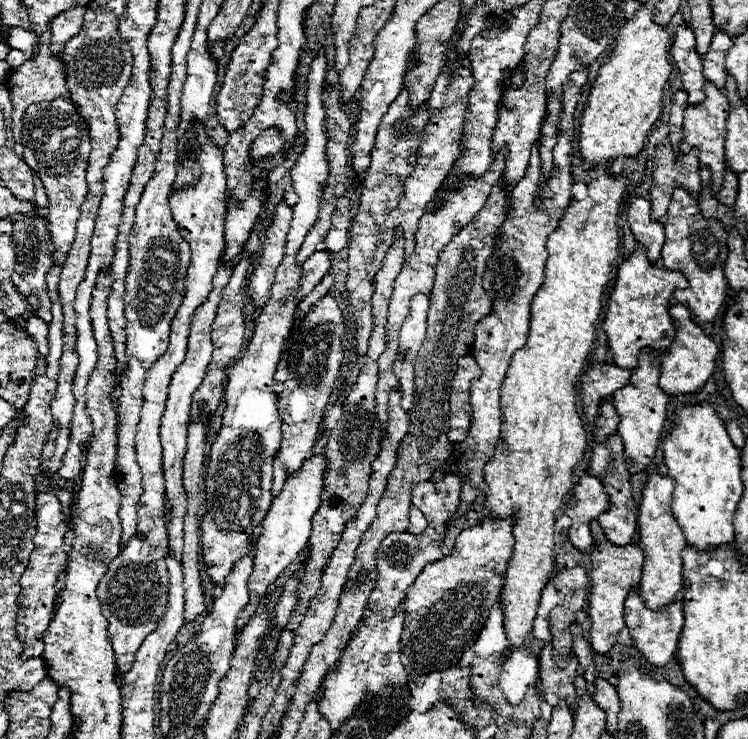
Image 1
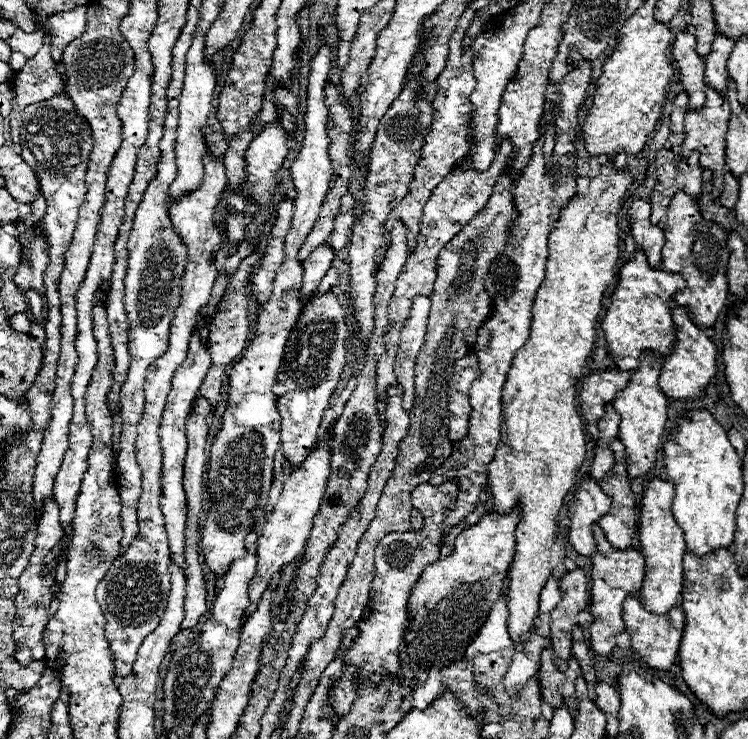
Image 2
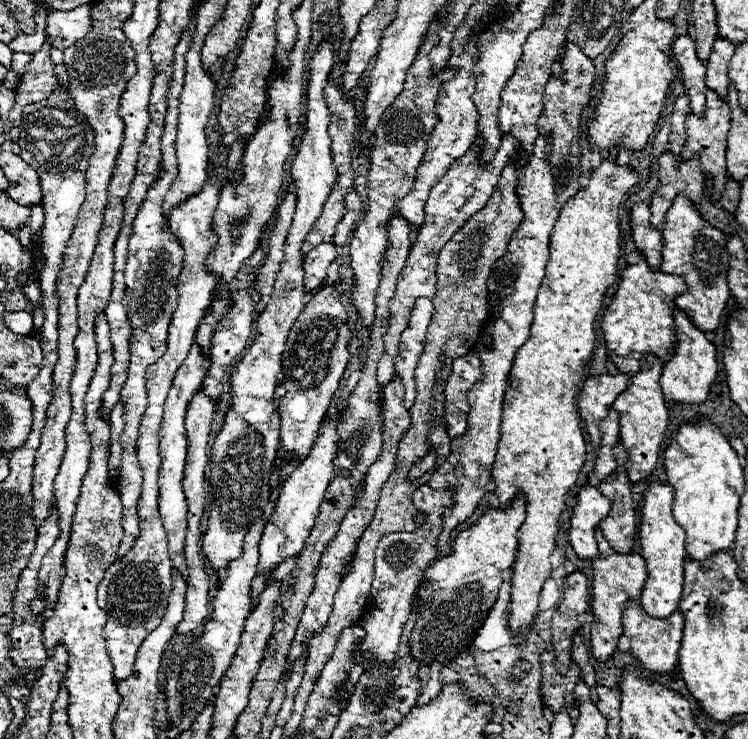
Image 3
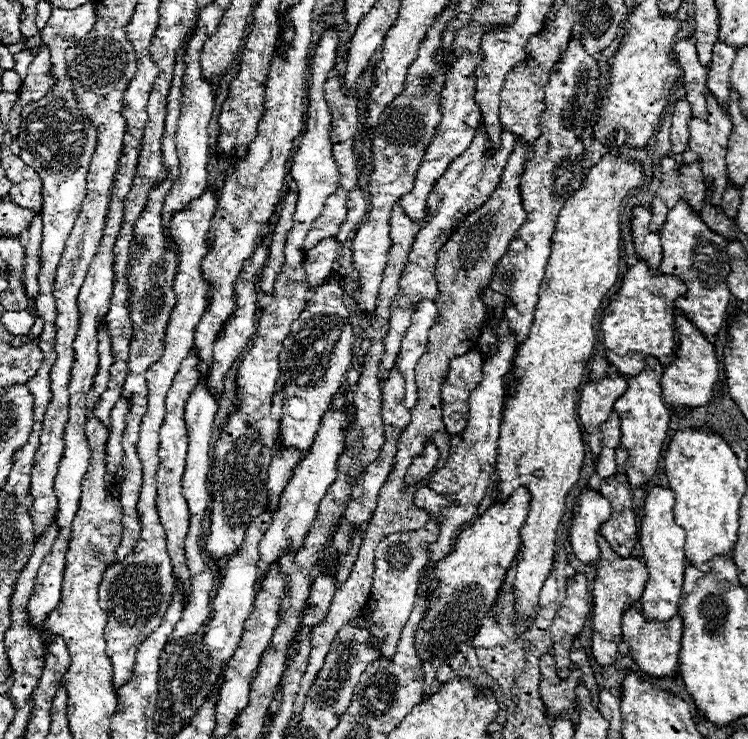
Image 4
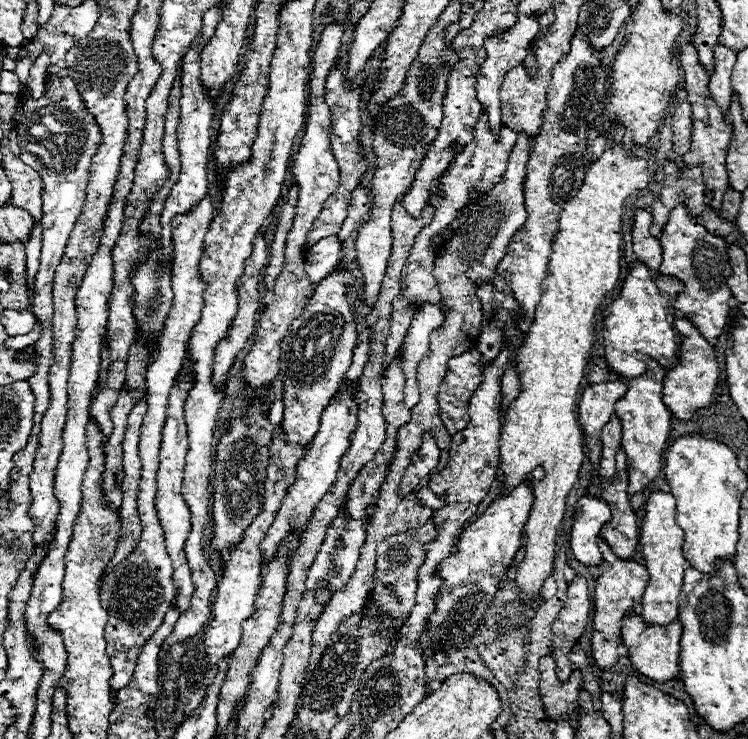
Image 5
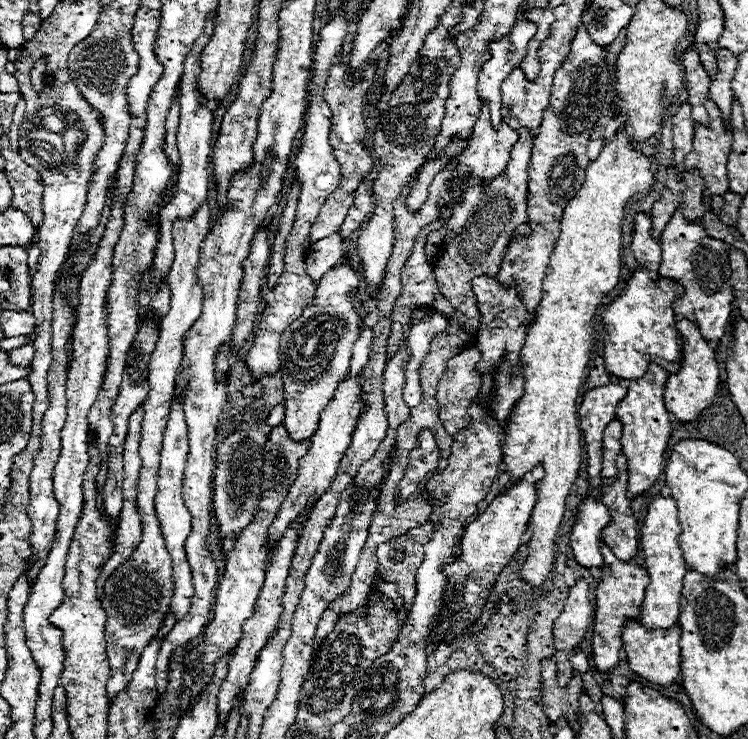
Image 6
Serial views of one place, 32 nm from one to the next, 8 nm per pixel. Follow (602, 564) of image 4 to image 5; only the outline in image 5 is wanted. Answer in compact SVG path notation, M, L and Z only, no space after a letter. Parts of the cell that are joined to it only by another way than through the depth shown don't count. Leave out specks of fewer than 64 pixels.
M600 538L600 552L602 552L602 564L598 566L600 576L596 580L594 588L594 624L592 624L592 658L598 668L606 670L612 668L618 662L618 646L622 644L622 620L624 616L636 612L640 606L640 600L644 596L644 588L648 586L648 572L646 566L634 562L634 560L620 560L610 546Z

